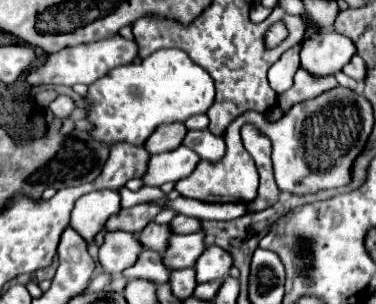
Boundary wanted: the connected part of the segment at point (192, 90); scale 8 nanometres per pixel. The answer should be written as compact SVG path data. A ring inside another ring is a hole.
M160 49L148 55L144 61L122 65L90 85L88 95L80 97L72 89L62 87L60 93L76 99L78 107L90 107L88 121L94 123L92 135L108 145L116 141L144 143L158 125L186 121L192 115L206 113L214 101L212 77L180 49ZM130 87L138 89L138 95L130 93Z

